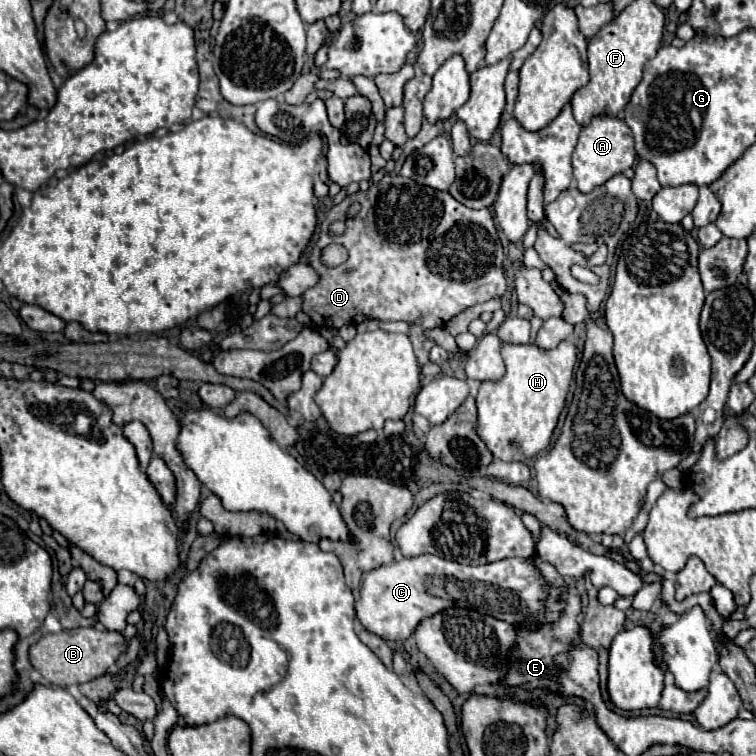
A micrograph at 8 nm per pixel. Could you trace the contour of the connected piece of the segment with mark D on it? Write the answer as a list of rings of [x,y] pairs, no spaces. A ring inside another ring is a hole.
[[[384,175],[384,179],[378,185],[370,185],[366,193],[358,191],[328,211],[326,221],[320,225],[318,241],[308,255],[308,263],[318,273],[320,281],[302,295],[302,309],[316,323],[316,327],[328,329],[340,329],[344,323],[358,325],[368,319],[414,321],[420,317],[422,327],[410,327],[410,339],[416,349],[418,363],[424,365],[428,363],[428,353],[422,349],[420,335],[426,329],[444,327],[452,317],[456,317],[464,309],[484,303],[492,297],[504,295],[508,281],[504,275],[502,261],[502,243],[498,239],[494,219],[488,209],[470,209],[458,203],[448,191],[424,187],[400,175]],[[352,203],[360,203],[360,211],[356,213],[356,217],[346,219],[346,231],[340,237],[330,237],[328,225],[336,221],[340,215],[348,215]],[[334,241],[346,247],[348,259],[340,267],[328,269],[320,263],[320,251]]]

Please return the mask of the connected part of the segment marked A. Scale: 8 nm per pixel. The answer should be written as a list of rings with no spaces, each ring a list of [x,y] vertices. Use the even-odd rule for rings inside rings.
[[[608,115],[592,119],[588,127],[580,131],[576,149],[572,153],[572,167],[574,167],[574,181],[580,193],[590,193],[594,187],[604,185],[610,177],[630,169],[636,161],[636,151],[632,143],[632,133],[622,119],[612,119]]]

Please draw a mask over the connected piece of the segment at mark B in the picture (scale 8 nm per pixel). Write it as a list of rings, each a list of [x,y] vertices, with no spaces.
[[[78,627],[78,629],[70,629],[70,631],[42,635],[30,647],[28,659],[30,659],[32,667],[38,669],[48,683],[54,683],[58,687],[68,687],[68,685],[86,683],[94,677],[104,675],[108,671],[108,667],[116,663],[116,659],[120,657],[122,651],[126,651],[126,641],[124,641],[122,633],[98,631],[94,627]]]

